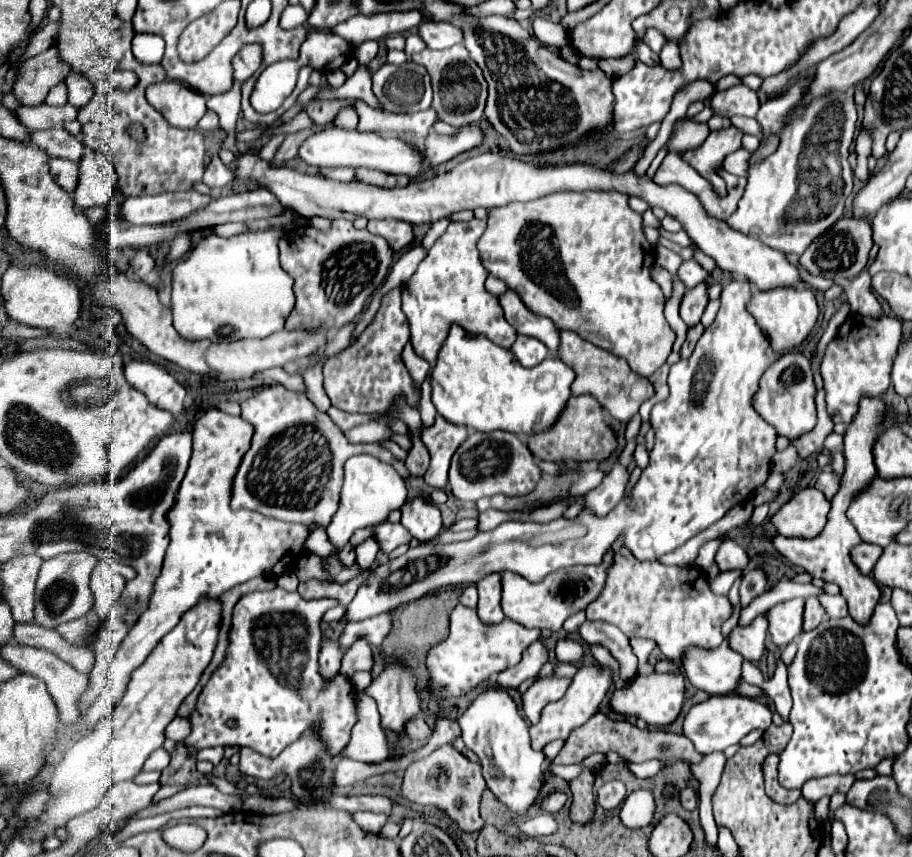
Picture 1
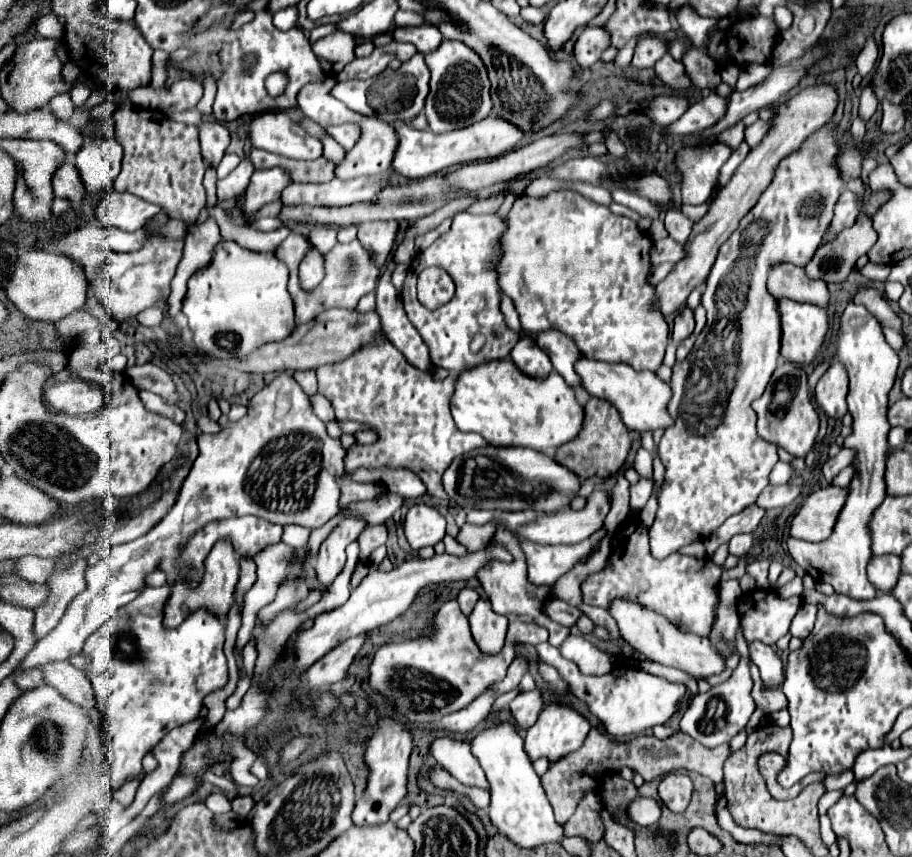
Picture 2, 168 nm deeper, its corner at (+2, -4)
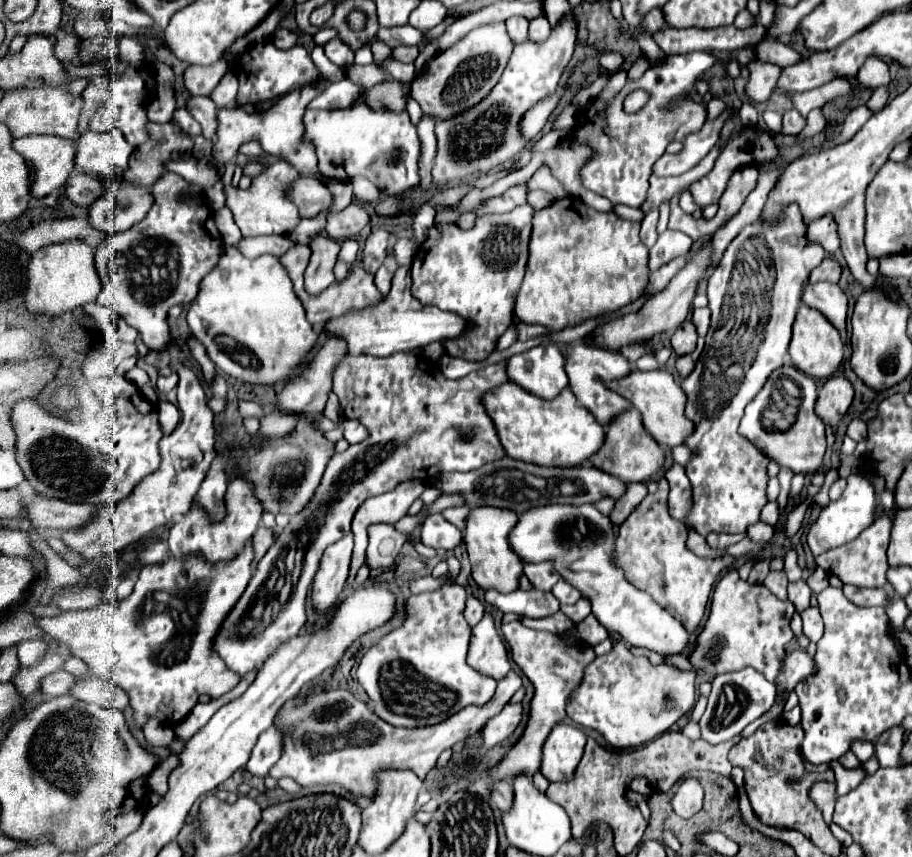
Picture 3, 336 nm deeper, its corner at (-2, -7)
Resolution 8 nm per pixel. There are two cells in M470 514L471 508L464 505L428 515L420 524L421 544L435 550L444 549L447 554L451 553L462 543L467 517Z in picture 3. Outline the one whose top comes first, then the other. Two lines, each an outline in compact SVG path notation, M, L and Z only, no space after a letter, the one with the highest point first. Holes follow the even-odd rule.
M466 505L444 509L442 512L445 520L449 521L449 523L452 523L454 527L460 528L462 532L464 532L467 523L467 517L469 517L470 514L471 508Z
M442 513L428 515L422 520L420 527L420 542L427 547L444 549L449 554L462 543L463 532L445 520Z

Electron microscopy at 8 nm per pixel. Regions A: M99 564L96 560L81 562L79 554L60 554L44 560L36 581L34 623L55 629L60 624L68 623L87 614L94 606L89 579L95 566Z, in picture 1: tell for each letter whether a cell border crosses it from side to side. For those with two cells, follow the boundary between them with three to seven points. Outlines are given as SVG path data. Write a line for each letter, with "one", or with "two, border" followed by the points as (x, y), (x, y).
A: one

